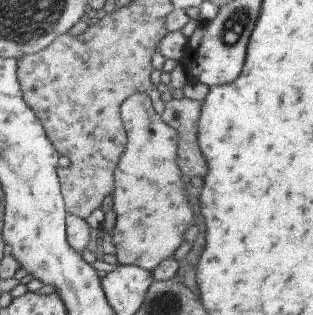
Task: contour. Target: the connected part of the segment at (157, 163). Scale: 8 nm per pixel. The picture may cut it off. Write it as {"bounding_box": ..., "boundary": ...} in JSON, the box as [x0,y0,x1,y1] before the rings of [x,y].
{"bounding_box":[113,92,195,272],"boundary":[[[145,92],[129,95],[119,107],[119,117],[127,142],[113,174],[114,255],[118,265],[133,265],[152,272],[183,243],[183,233],[195,223],[195,215],[183,189],[182,171],[175,163],[177,131],[163,123]]]}

